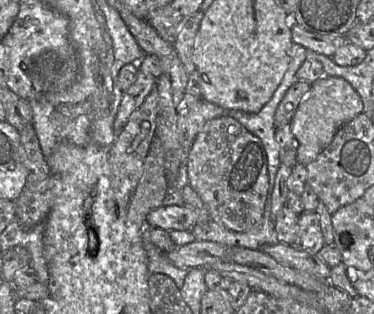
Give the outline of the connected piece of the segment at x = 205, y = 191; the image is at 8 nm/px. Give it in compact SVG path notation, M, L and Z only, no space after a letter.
M220 116L203 125L188 153L187 174L214 222L242 233L261 225L269 189L267 153L262 141L236 119Z

